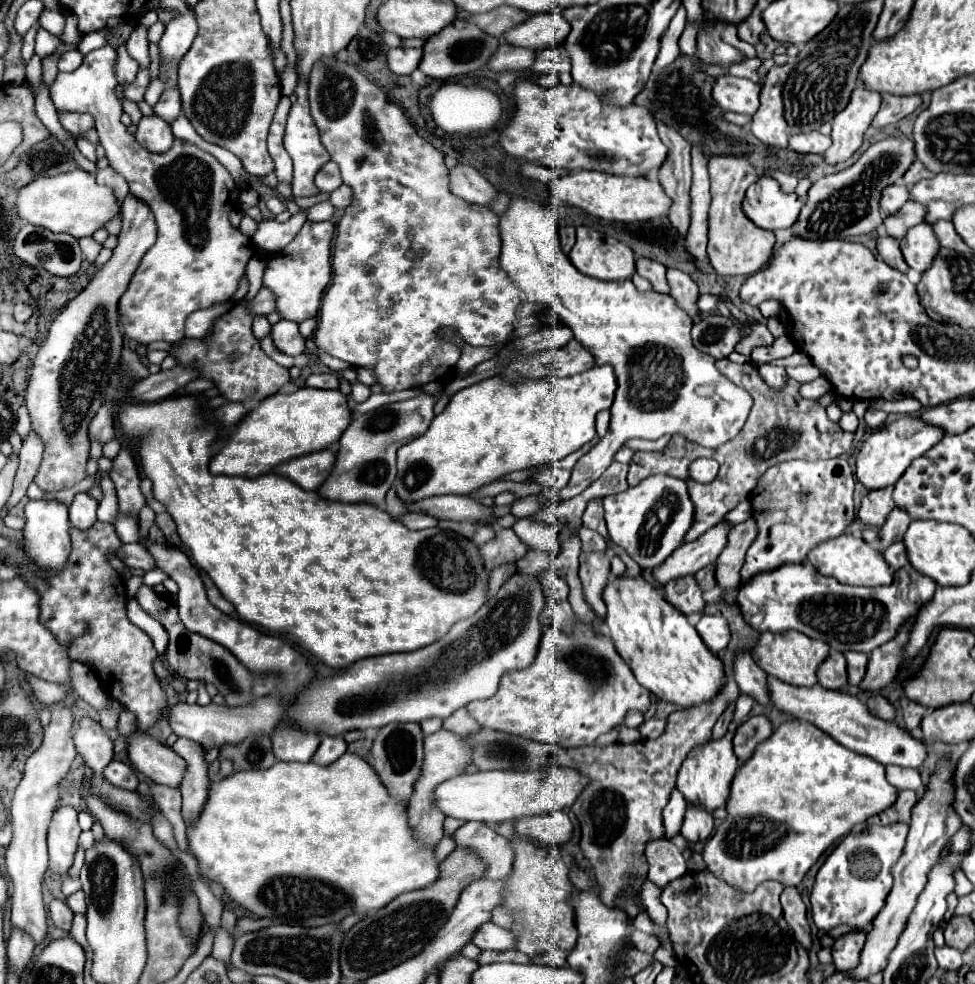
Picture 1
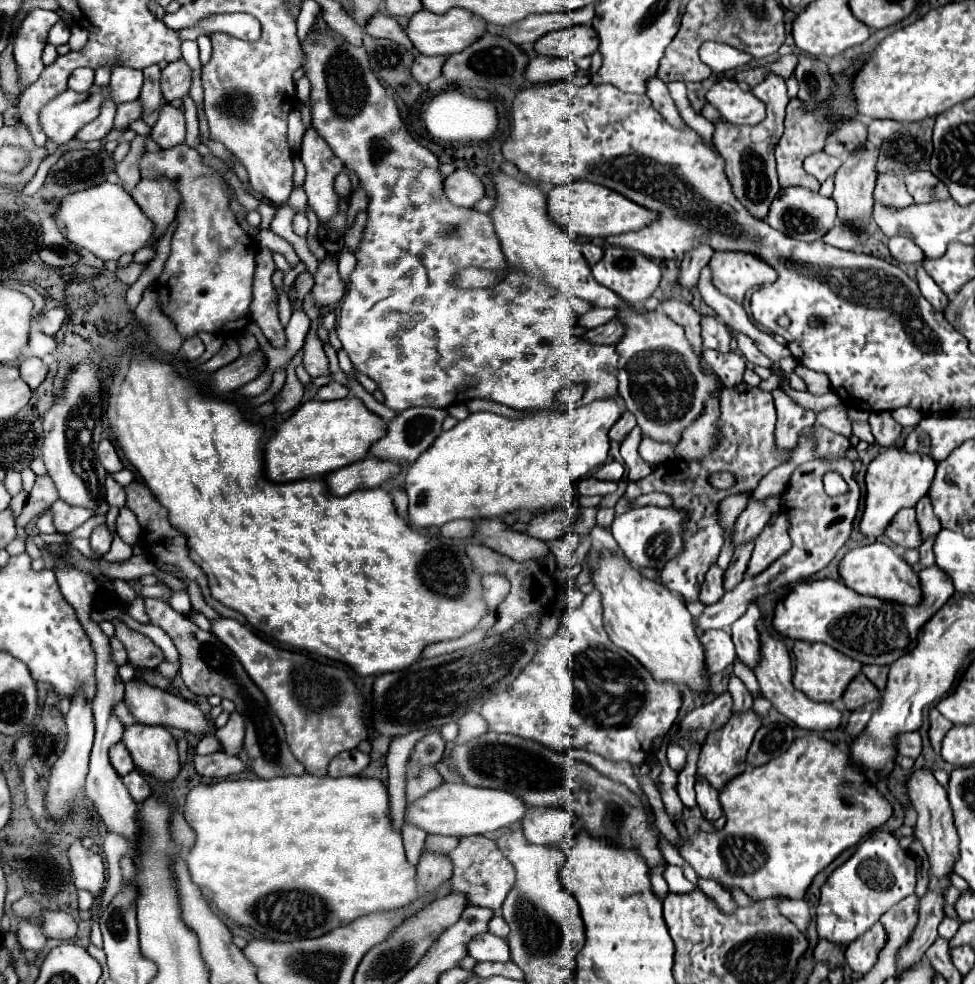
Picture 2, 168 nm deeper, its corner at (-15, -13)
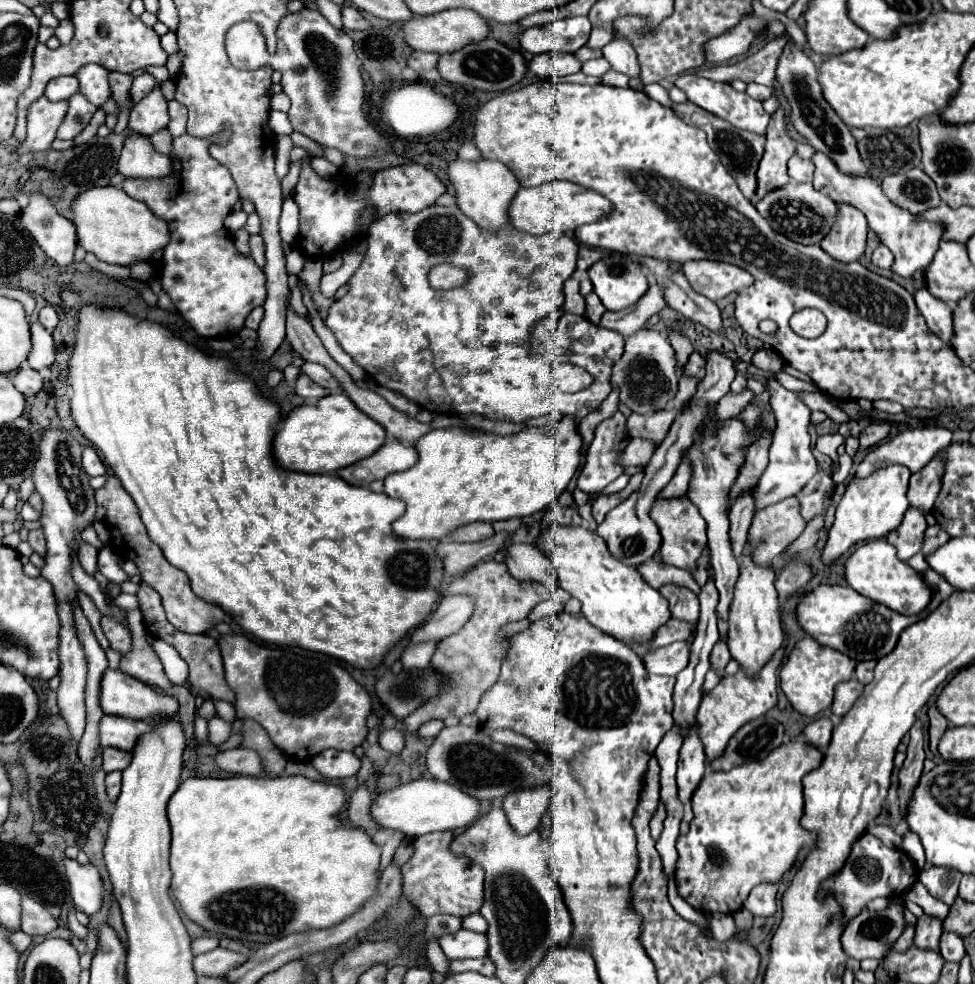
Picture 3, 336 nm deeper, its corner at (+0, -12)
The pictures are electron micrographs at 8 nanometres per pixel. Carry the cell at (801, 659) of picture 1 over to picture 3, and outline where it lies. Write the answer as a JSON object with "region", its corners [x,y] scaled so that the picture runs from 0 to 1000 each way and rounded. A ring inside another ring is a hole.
{"region":[[[827,647],[814,655],[814,660],[808,666],[806,676],[800,680],[800,698],[802,698],[804,706],[808,708],[810,716],[814,718],[814,723],[818,723],[827,729],[835,729],[853,716],[855,698],[862,692],[870,692],[876,686],[878,674],[880,674],[878,670],[874,670],[857,660],[845,658],[833,647]]]}

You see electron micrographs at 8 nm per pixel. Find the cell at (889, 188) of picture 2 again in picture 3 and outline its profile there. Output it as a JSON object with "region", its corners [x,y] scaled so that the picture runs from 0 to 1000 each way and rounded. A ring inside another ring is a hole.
{"region":[[[808,42],[796,70],[796,82],[802,86],[804,97],[808,99],[810,111],[812,111],[812,125],[814,129],[831,143],[831,147],[839,153],[845,153],[853,164],[868,176],[872,178],[892,178],[890,172],[886,170],[880,151],[878,151],[878,141],[872,137],[872,131],[864,125],[864,121],[845,105],[845,99],[841,95],[841,84],[839,84],[839,72],[831,58],[816,48],[816,44]]]}

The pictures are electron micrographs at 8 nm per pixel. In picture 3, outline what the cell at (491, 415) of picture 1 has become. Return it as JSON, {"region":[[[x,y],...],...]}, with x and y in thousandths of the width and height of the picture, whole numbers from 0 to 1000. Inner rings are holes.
{"region":[[[578,424],[570,430],[570,440],[558,440],[552,436],[537,436],[529,442],[505,442],[494,438],[480,438],[472,434],[443,436],[429,448],[429,471],[412,481],[402,481],[394,487],[394,499],[398,505],[416,509],[416,521],[402,532],[408,546],[414,548],[439,548],[453,550],[459,542],[486,529],[517,529],[527,525],[542,525],[562,517],[564,511],[576,503],[583,489],[589,485],[595,473],[597,448],[589,434],[589,424]]]}

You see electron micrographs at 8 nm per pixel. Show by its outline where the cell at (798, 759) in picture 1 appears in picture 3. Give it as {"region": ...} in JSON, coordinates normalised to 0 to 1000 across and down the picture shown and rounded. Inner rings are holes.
{"region":[[[816,753],[804,755],[788,769],[765,773],[751,784],[728,784],[720,790],[716,802],[710,808],[712,830],[708,834],[708,845],[706,849],[695,851],[693,857],[697,869],[693,883],[693,903],[704,918],[722,930],[751,930],[759,924],[773,899],[794,897],[810,883],[816,867],[823,861],[831,861],[837,853],[837,849],[821,840],[821,830],[825,822],[823,791],[837,782],[841,773],[843,765],[837,759],[827,753]]]}

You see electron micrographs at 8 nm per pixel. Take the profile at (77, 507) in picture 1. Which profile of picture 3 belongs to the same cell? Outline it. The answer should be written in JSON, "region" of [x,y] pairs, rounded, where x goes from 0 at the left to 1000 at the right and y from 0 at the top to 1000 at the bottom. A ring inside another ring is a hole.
{"region":[[[84,552],[84,554],[82,554],[82,558],[80,558],[80,570],[82,570],[84,578],[86,578],[90,584],[96,584],[96,582],[101,580],[98,564],[101,564],[101,558],[98,558],[98,556],[94,556],[94,554]]]}

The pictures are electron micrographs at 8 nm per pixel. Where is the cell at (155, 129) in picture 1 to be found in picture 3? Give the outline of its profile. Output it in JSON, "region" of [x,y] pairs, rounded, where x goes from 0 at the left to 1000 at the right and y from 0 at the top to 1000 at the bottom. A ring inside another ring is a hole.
{"region":[[[164,86],[156,90],[144,105],[139,105],[133,113],[131,129],[144,137],[156,137],[162,131],[172,127],[172,103],[168,101]]]}

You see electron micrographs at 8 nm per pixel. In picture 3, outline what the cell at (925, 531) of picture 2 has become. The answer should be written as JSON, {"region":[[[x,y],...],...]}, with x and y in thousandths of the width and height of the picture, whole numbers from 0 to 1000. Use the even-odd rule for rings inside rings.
{"region":[[[964,458],[948,477],[933,485],[931,509],[935,515],[952,521],[964,501],[964,483],[968,483],[968,458]]]}

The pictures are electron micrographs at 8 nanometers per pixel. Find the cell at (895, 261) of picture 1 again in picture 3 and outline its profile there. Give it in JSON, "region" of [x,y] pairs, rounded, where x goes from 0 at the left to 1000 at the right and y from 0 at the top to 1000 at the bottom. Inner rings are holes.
{"region":[[[942,294],[939,300],[939,310],[944,318],[948,320],[954,336],[958,336],[960,342],[964,342],[968,349],[976,347],[976,312],[960,302],[956,302],[950,294]]]}

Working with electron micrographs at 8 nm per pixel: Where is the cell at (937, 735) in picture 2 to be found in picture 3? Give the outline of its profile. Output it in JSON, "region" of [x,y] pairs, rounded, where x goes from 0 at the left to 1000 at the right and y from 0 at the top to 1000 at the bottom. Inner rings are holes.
{"region":[[[958,716],[952,721],[952,729],[954,729],[954,761],[960,767],[962,765],[964,749],[972,741],[972,733],[968,731],[968,727],[964,727],[964,723]]]}

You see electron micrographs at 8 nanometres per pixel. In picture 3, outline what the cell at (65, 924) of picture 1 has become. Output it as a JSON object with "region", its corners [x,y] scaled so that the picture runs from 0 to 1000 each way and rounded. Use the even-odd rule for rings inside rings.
{"region":[[[23,912],[23,946],[39,952],[39,950],[49,950],[59,942],[57,934],[43,922],[43,919],[31,912]]]}

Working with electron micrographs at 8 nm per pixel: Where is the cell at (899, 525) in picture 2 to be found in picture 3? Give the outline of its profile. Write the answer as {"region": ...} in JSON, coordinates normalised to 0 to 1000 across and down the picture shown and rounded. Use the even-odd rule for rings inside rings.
{"region":[[[933,515],[927,523],[927,529],[919,540],[915,540],[909,548],[921,558],[921,568],[933,568],[935,564],[944,562],[948,552],[948,540],[952,532],[946,519]]]}

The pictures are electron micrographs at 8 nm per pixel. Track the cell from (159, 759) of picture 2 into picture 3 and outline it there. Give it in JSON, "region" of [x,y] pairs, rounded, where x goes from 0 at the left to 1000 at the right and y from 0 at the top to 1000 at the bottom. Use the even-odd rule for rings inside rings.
{"region":[[[107,727],[103,731],[103,759],[119,759],[135,763],[142,749],[156,739],[144,731],[127,731],[121,727]]]}

